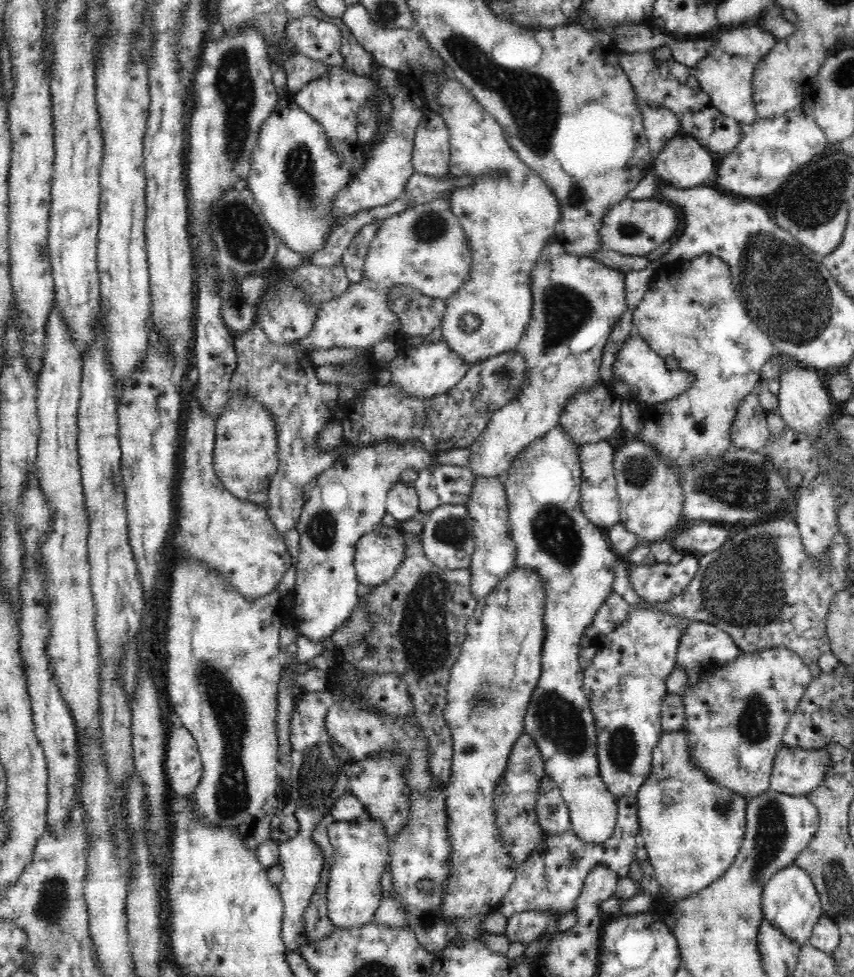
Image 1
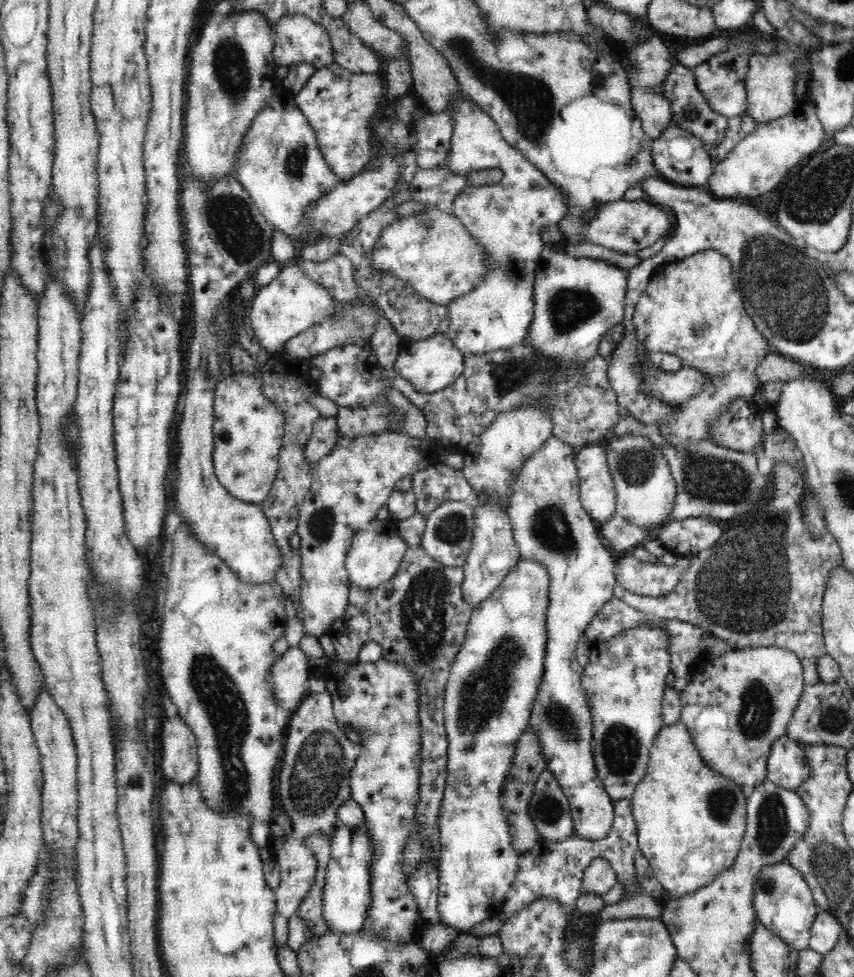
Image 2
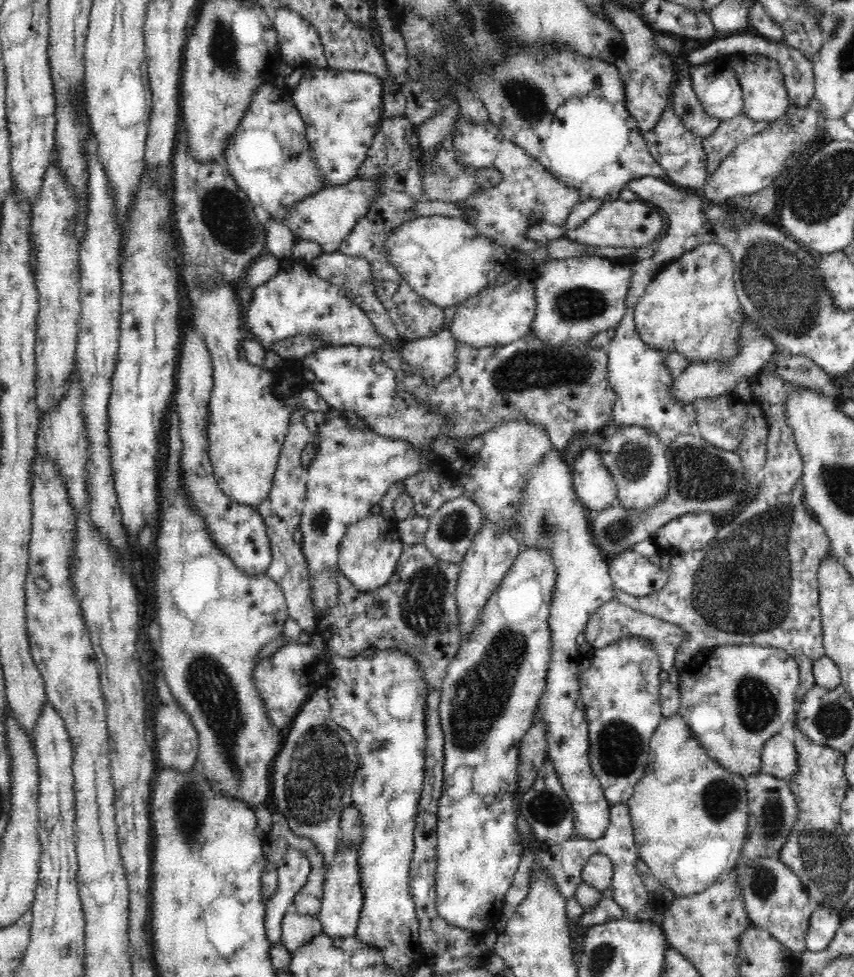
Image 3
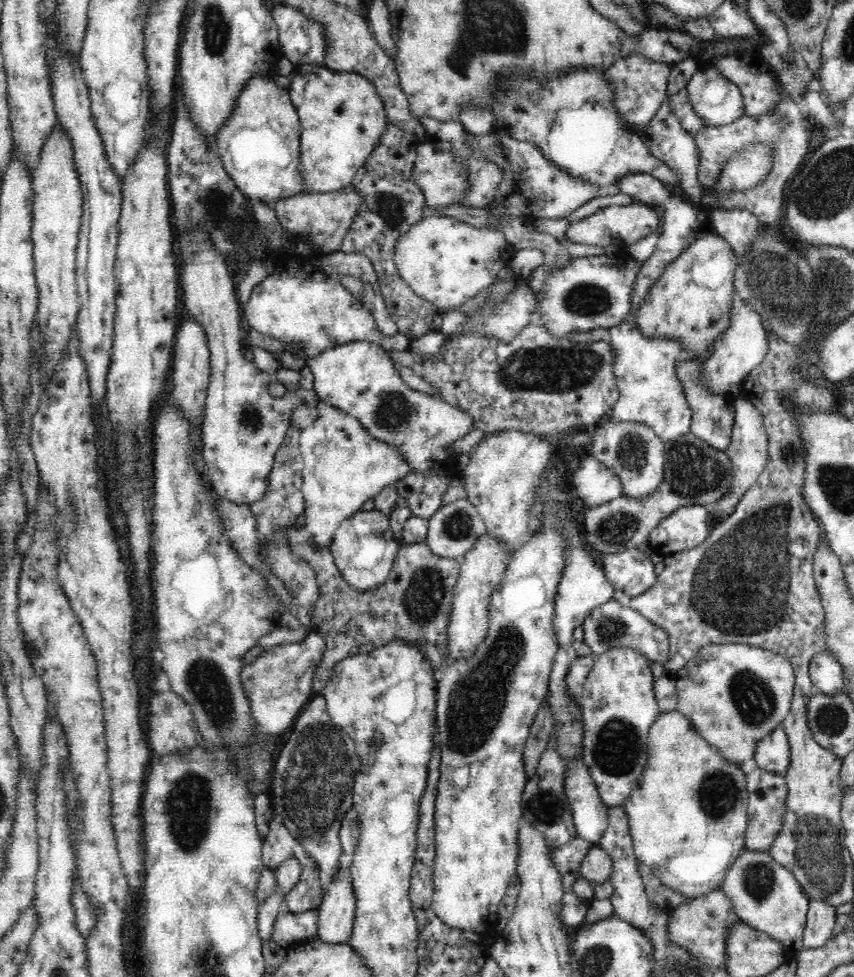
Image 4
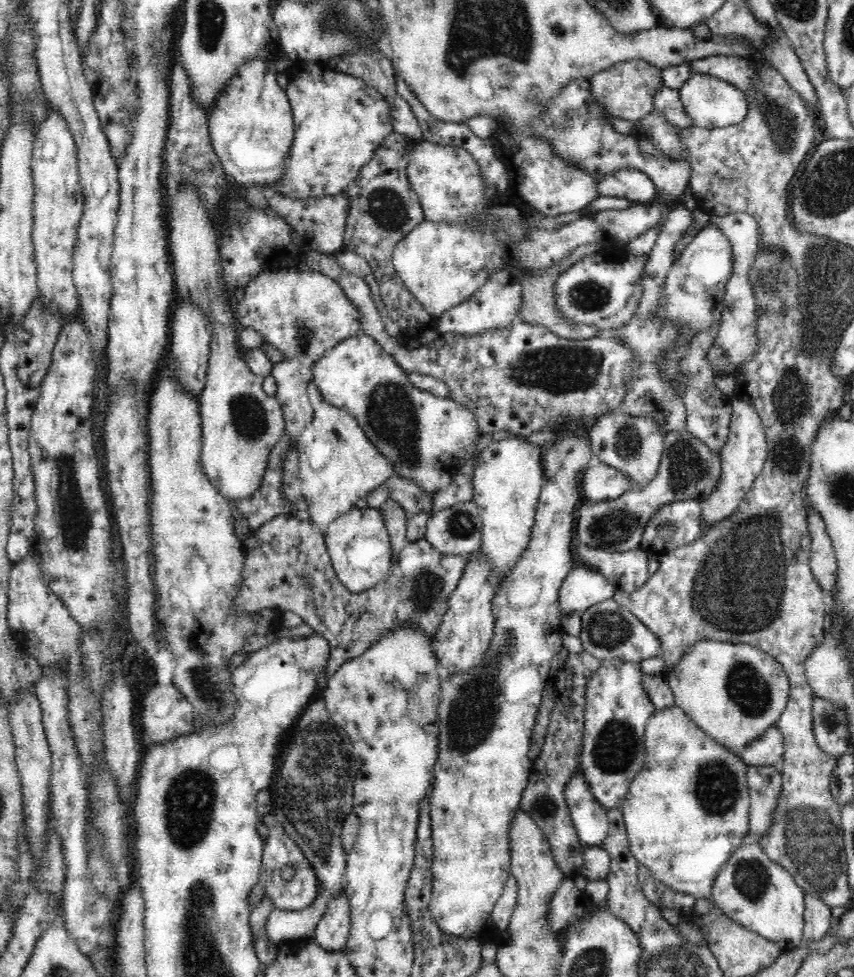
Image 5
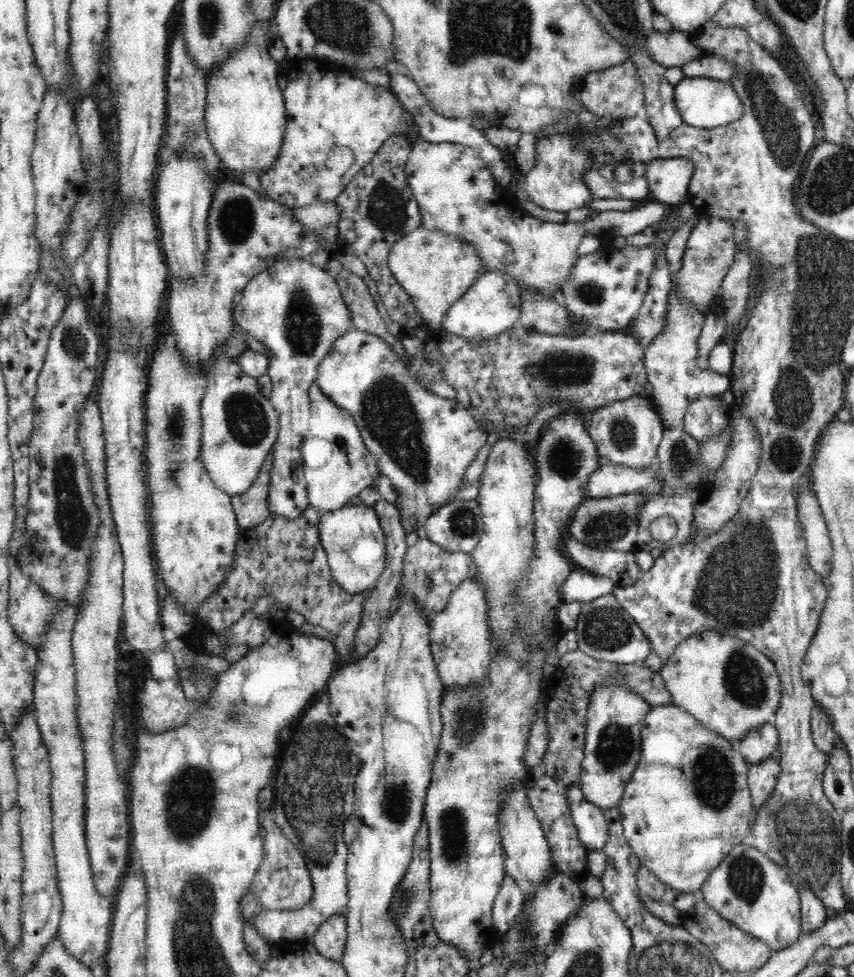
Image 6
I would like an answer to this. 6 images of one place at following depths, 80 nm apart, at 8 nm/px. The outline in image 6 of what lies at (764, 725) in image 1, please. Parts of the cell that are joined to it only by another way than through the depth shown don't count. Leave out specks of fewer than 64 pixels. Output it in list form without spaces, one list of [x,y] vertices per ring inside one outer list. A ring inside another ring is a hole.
[[[703,630],[680,641],[674,652],[661,662],[659,673],[674,705],[735,745],[752,728],[766,723],[774,724],[781,699],[776,665],[749,642]]]

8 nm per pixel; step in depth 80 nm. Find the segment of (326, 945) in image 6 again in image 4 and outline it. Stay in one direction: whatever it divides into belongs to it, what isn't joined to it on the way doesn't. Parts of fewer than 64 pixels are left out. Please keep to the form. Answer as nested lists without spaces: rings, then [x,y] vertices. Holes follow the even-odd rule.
[[[348,869],[338,870],[318,910],[317,936],[322,943],[350,941],[356,912],[356,897]]]

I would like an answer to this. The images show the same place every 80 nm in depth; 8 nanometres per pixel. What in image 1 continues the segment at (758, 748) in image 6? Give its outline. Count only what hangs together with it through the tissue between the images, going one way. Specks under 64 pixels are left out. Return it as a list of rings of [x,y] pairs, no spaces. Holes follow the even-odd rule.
[[[781,745],[771,768],[770,788],[774,791],[806,796],[829,771],[830,757],[823,749],[803,749]]]

